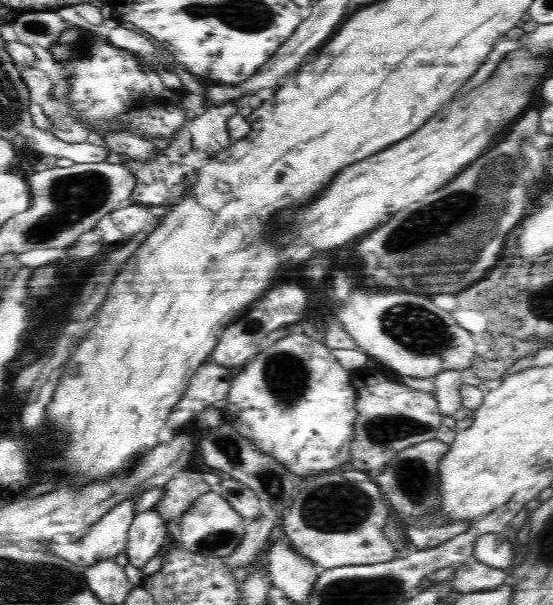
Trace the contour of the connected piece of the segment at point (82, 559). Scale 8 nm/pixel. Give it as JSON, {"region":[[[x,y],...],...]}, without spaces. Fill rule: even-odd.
{"region":[[[142,494],[135,498],[129,498],[118,502],[117,505],[112,506],[97,522],[90,526],[90,531],[78,541],[70,542],[67,544],[59,544],[48,540],[48,549],[53,555],[60,556],[75,563],[75,565],[84,567],[90,564],[98,563],[103,559],[116,557],[119,553],[125,551],[127,548],[127,534],[135,518],[135,504],[140,499]]]}

